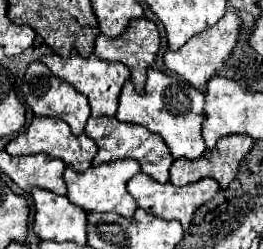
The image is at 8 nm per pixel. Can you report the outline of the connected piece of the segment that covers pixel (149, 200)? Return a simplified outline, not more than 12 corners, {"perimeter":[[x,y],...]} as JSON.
{"perimeter":[[137,173],[127,189],[137,205],[189,227],[219,183],[211,177],[175,187]]}

